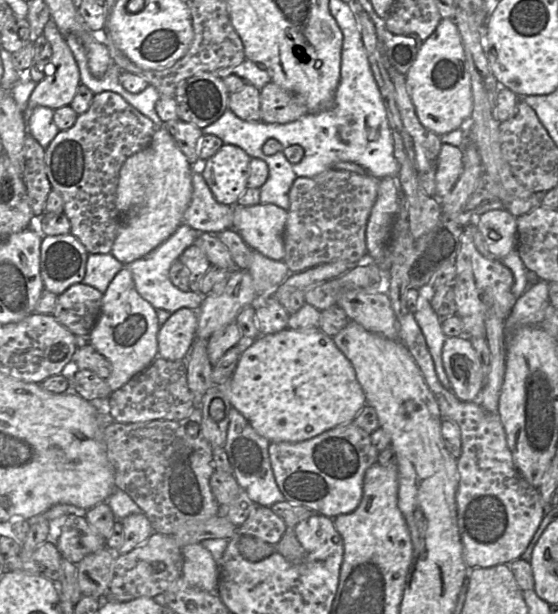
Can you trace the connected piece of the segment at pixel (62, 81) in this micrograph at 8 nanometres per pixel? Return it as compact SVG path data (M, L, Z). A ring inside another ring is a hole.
M52 18L46 23L43 35L51 45L52 53L49 62L45 66L45 76L36 84L36 87L30 95L28 105L23 111L24 120L26 122L26 129L28 120L35 107L45 106L56 110L63 106L68 106L73 100L78 86L81 84L80 71L75 57L70 47L68 46L65 37L60 32Z

